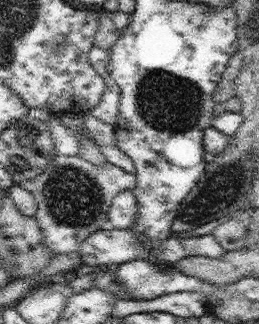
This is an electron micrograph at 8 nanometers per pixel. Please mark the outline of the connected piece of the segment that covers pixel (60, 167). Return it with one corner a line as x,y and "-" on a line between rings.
57,155
33,180
19,183
31,192
38,206
34,216
44,236
44,245
53,254
77,253
81,243
108,220
108,208
113,199
136,185
136,175
108,161
95,166
79,155

